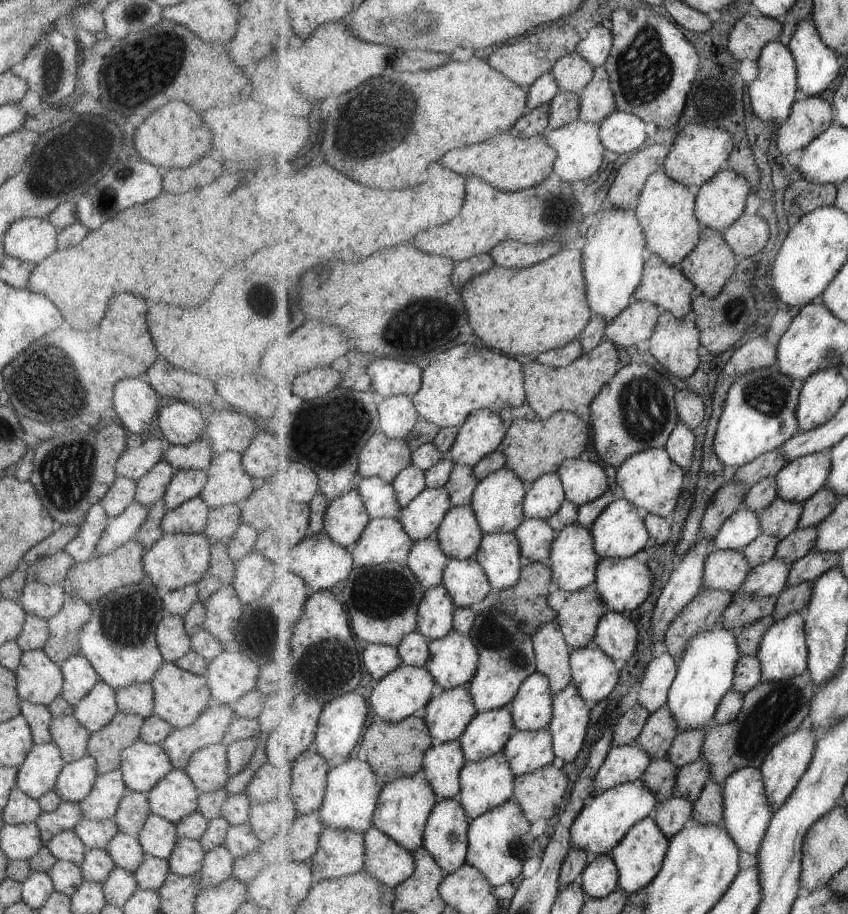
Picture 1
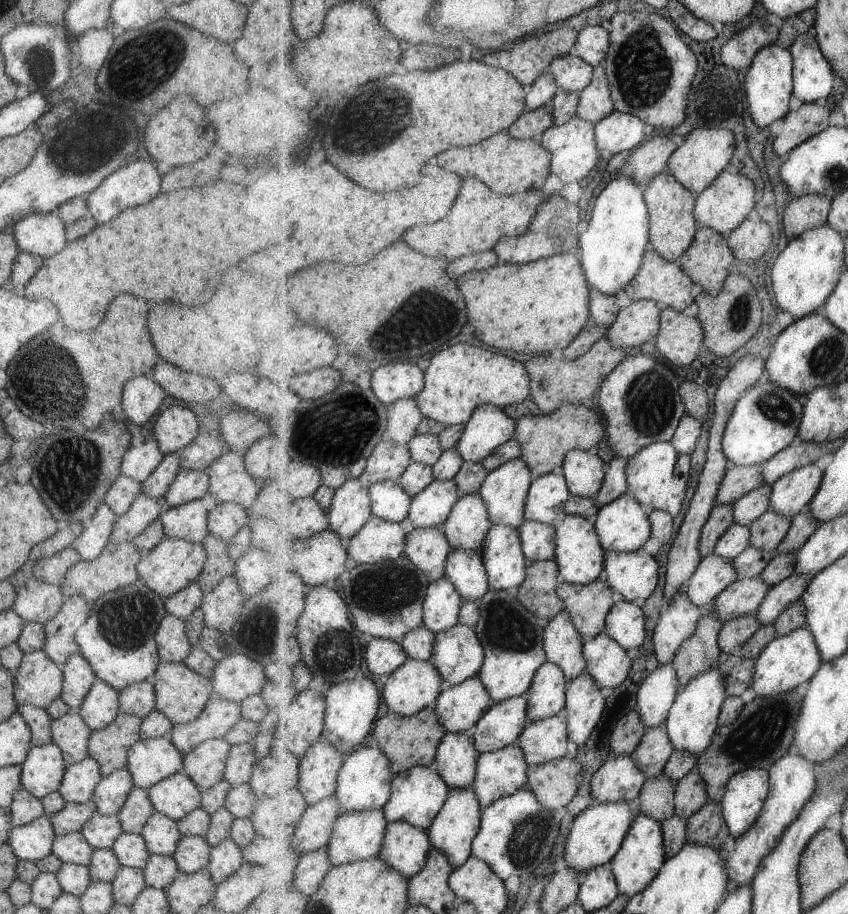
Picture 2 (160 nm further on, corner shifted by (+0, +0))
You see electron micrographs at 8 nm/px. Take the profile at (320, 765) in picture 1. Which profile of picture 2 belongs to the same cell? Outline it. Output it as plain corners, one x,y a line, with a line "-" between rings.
319,740
301,759
299,789
306,796
310,805
321,802
323,799
336,796
338,790
338,774
342,770
345,757
335,748
334,744
326,740

